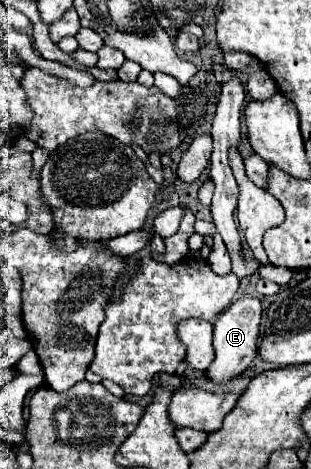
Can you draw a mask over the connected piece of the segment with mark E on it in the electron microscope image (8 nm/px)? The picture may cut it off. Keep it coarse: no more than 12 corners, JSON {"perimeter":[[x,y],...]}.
{"perimeter":[[232,302],[214,322],[206,374],[226,382],[254,360],[262,304]]}

